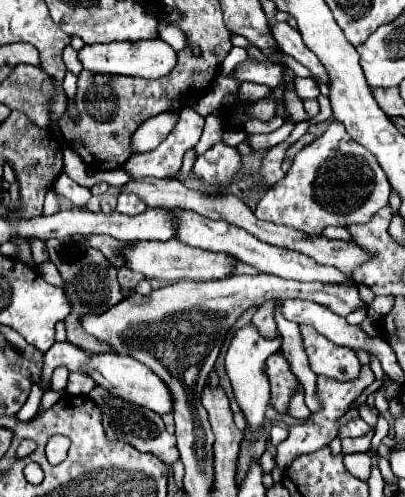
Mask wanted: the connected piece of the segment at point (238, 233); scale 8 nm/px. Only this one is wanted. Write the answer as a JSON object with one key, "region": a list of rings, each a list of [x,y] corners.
{"region":[[[163,208],[163,210],[171,216],[173,228],[175,228],[175,238],[179,238],[181,242],[203,248],[203,250],[211,250],[211,252],[227,252],[227,254],[235,256],[237,260],[241,260],[249,266],[255,266],[259,272],[273,274],[279,278],[291,278],[291,280],[301,280],[301,282],[323,282],[323,284],[341,284],[341,282],[353,280],[351,276],[339,272],[333,266],[321,266],[313,258],[307,258],[305,254],[261,242],[255,236],[251,236],[249,232],[245,232],[243,228],[231,226],[223,220],[209,220],[209,218],[199,216],[197,212],[183,210],[183,208]]]}

